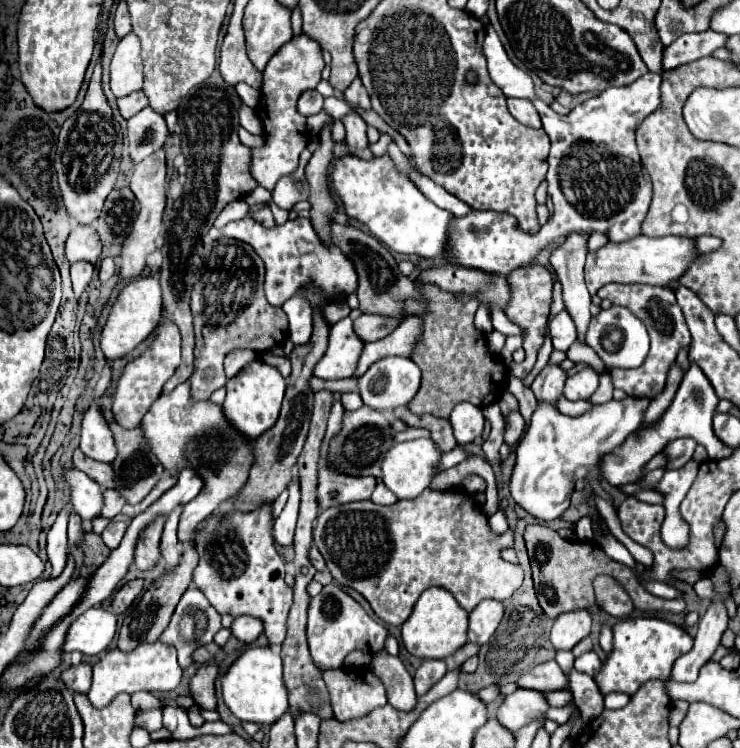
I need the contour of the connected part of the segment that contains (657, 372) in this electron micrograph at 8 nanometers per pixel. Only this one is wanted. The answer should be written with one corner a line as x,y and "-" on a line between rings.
606,284
598,290
598,296
602,300
610,300
616,306
628,308
636,318
640,318
650,334
650,352
640,368
634,370
612,370
612,382
614,388
624,390
628,396
638,396
638,398
656,398
666,386
668,380
668,370
676,362
676,356
682,348
690,346
690,332
684,322
684,314
676,302
674,290
666,286
640,286
640,284

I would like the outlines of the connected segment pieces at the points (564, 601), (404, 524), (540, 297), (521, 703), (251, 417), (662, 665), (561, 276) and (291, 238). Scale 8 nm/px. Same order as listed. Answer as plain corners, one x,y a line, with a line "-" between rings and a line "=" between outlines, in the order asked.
530,524
524,532
524,540
526,540
530,564
532,564
536,596
538,596
538,602
548,618
556,618
558,614
564,614
564,612
588,610
590,606
594,606
596,604
596,594
594,594
594,578
596,576
612,576
626,590
626,594
632,598
634,606
644,612
678,614
686,608
684,598
666,600
666,598
658,598
658,596
652,596
650,592
646,592
646,588
638,582
634,570
608,558
596,542
564,540
558,536
558,532
554,532
546,524
=
426,488
418,498
398,500
390,506
360,500
340,508
330,508
316,520
314,544
322,552
334,582
360,592
370,602
376,616
388,624
400,626
412,614
420,594
430,586
446,588
466,612
472,612
486,598
510,598
520,588
524,578
520,566
510,564
500,556
504,548
514,546
514,530
510,528
504,534
496,534
488,524
482,504
476,502
476,494
478,492
466,492
460,488
=
530,264
530,266
524,266
524,268
518,268
514,270
512,274
508,274
508,284
512,286
512,300
506,308
506,316
522,326
526,330
526,336
524,336
524,350
526,350
526,360
518,366
510,366
510,374
516,376
516,378
526,378
530,374
530,370
534,368
536,364
536,356
538,356
538,348
542,346
544,342
544,328
546,328
546,318
548,318
548,312
550,312
550,300
552,300
552,276
550,272
540,266
540,264
=
520,688
504,698
502,706
498,708
498,722
508,730
516,732
530,722
546,720
548,710
550,706
544,698
544,692
=
252,360
248,366
244,366
234,378
228,380
226,384
226,400
224,400
224,414
226,418
250,440
258,438
264,430
272,428
278,414
280,414
280,404
284,398
286,390
286,378
280,374
278,368
268,366
262,360
=
630,618
620,620
612,628
614,632
614,650
608,660
602,664
596,684
602,694
608,692
626,692
634,694
648,680
666,680
670,678
672,662
692,648
692,638
676,624
654,620
654,618
=
570,234
550,256
550,262
558,274
558,280
564,288
564,306
572,316
578,328
578,340
584,342
584,334
588,332
590,316
590,294
584,286
584,262
586,262
586,242
588,234
=
244,218
244,224
230,222
224,226
224,236
242,240
250,244
256,254
266,264
266,298
272,306
282,306
300,286
306,286
312,294
312,304
320,304
324,298
328,300
344,300
350,292
356,290
356,270
354,264
334,246
324,246
308,218
288,220
276,228
264,228
254,218

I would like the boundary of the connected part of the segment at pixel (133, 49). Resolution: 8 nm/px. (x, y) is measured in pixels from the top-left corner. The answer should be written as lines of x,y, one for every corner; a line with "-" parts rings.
134,32
124,36
110,64
110,86
116,98
142,88
142,58
140,40

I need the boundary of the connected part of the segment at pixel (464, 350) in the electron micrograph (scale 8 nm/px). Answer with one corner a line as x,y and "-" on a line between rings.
424,286
422,292
432,306
428,306
428,314
424,316
422,342
412,356
422,370
422,386
408,404
408,410
416,416
432,414
436,418
450,418
452,408
458,402
470,402
480,408
490,406
506,390
506,378
502,360
496,356
494,362
494,358
486,352
484,334
472,324
478,310
476,298
456,298
436,286

